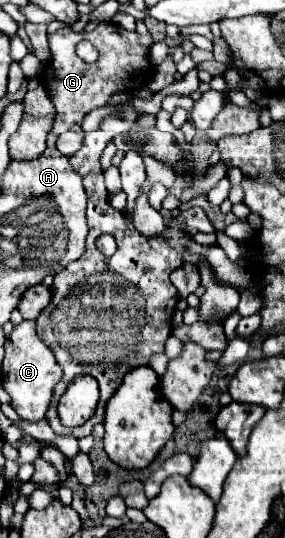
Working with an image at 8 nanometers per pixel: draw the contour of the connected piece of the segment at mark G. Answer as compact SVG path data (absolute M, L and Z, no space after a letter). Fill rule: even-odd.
M99 23L97 29L91 33L85 33L85 31L75 33L71 27L63 27L49 35L49 47L51 47L51 61L47 63L41 83L57 107L57 117L53 123L53 131L57 135L69 131L75 123L81 125L83 117L97 107L105 107L107 99L113 93L143 85L149 79L153 69L149 59L149 49L139 45L137 33L125 31L117 23L113 25ZM83 39L89 39L97 47L99 51L97 63L85 63L77 57L75 45Z

